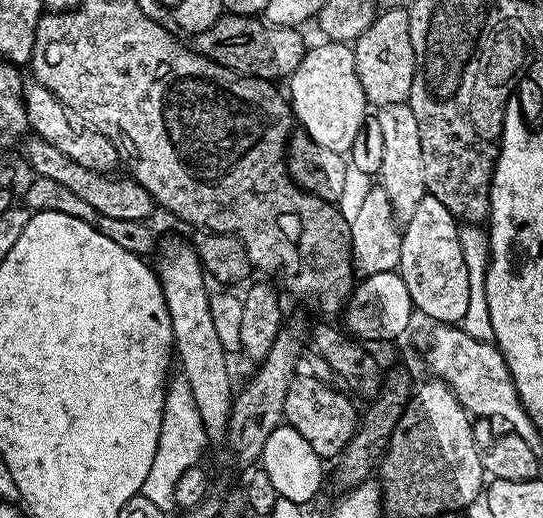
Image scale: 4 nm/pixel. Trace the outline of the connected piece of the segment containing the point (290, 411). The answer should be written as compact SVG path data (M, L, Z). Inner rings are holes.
M301 373L291 381L285 401L284 422L296 429L323 461L336 460L341 450L357 434L359 422L359 407L357 411L356 405L348 399L350 396L344 390L336 391L333 387L335 386L317 380L310 373Z

